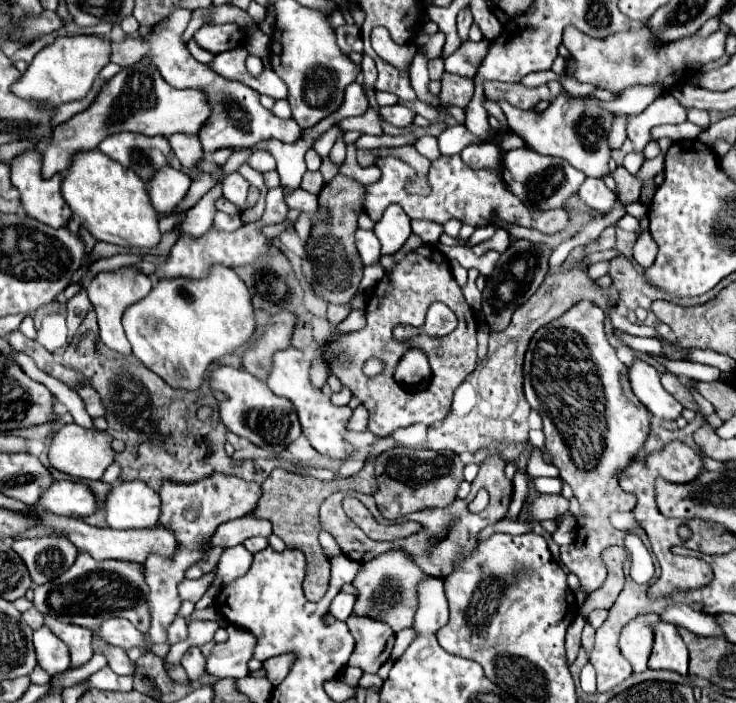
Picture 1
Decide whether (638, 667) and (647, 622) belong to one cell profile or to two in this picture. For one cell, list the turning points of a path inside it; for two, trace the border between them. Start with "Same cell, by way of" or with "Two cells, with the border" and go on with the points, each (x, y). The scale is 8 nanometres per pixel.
Same cell, by way of (635, 630)

